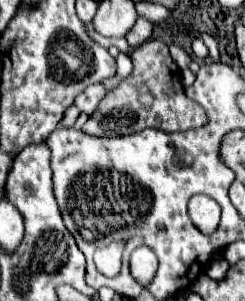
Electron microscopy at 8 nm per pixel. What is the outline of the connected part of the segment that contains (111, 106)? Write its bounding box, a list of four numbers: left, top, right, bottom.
[82,40,206,136]

